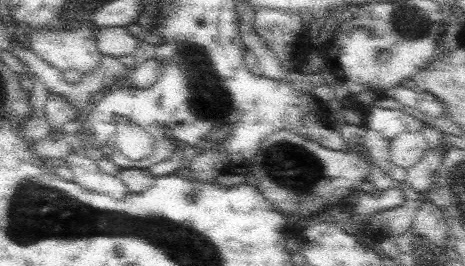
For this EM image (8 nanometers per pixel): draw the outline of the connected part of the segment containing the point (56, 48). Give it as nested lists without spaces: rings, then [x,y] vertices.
[[[91,23],[76,31],[33,31],[30,47],[46,63],[60,71],[79,71],[82,77],[99,67],[103,55],[97,46],[96,28]]]

